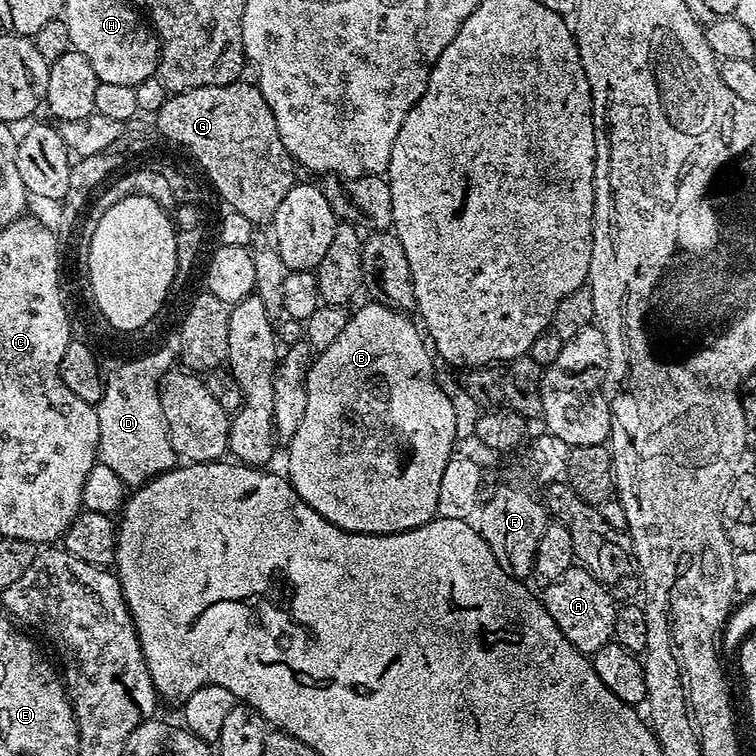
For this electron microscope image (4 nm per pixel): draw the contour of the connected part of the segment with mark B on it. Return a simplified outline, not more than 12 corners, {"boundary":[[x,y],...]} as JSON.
{"boundary":[[407,311],[308,368],[298,495],[347,532],[437,515],[454,408]]}

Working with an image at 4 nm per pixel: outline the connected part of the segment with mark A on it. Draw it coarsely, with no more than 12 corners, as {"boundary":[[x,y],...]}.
{"boundary":[[583,566],[542,592],[575,648],[613,643],[618,600]]}

